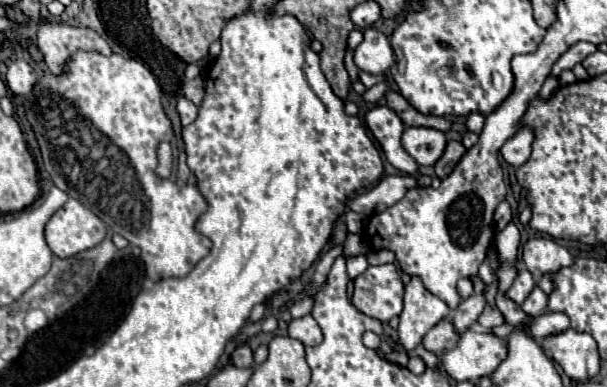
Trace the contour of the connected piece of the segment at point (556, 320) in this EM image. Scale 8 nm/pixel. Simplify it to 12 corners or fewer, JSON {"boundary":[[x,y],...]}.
{"boundary":[[561,312],[541,314],[529,326],[539,342],[569,328]]}

